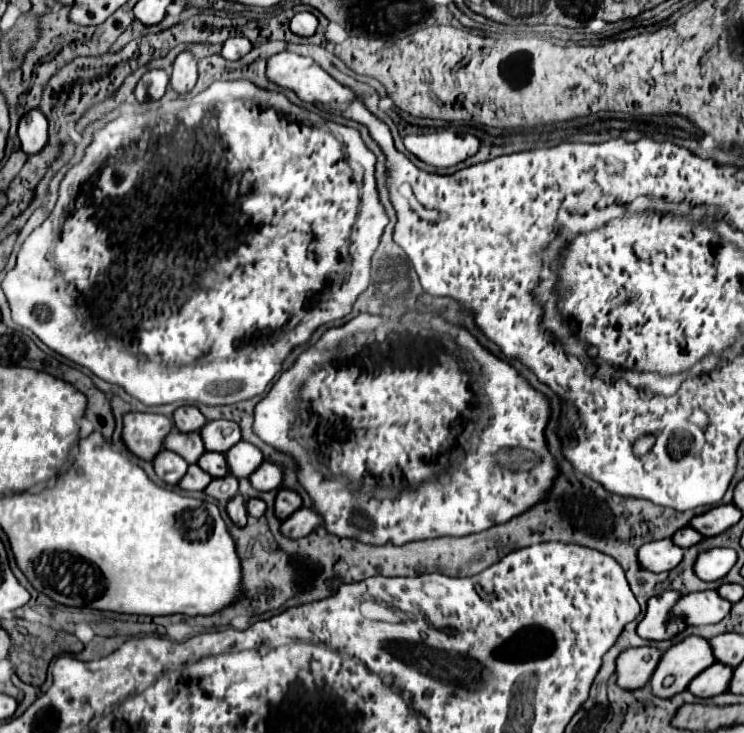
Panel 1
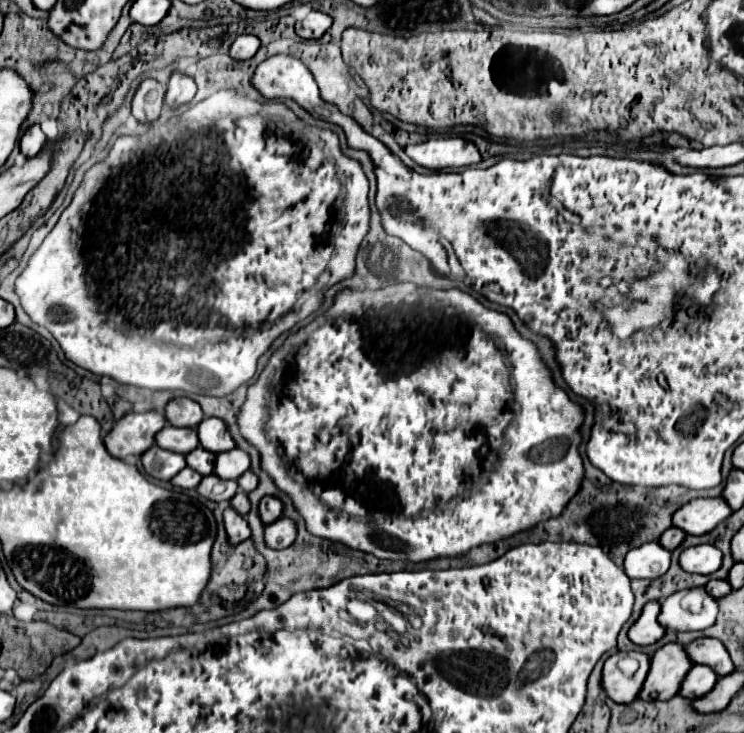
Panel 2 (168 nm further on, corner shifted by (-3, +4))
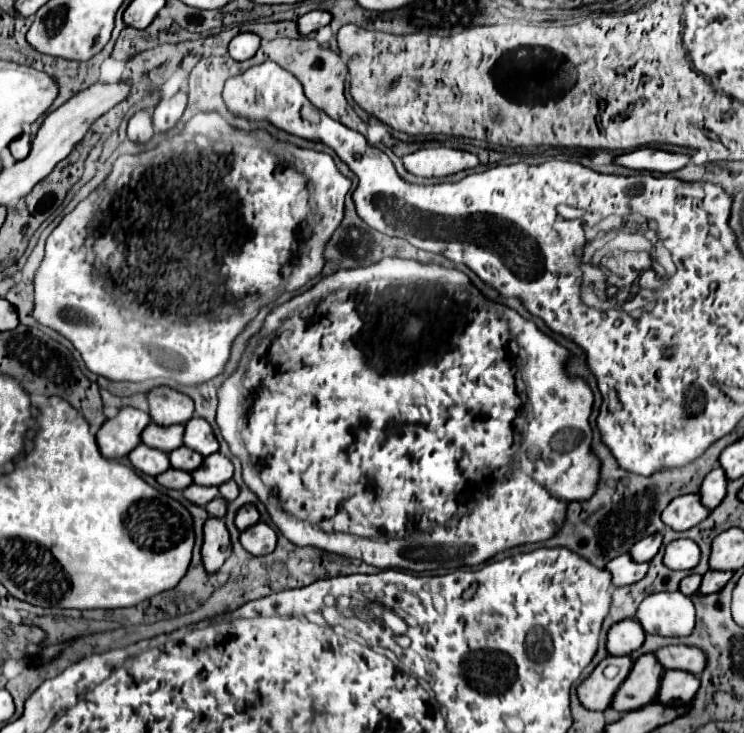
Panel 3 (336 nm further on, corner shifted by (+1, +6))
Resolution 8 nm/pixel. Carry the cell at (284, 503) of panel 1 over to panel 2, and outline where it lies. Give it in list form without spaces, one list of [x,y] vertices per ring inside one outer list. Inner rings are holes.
[[[267,495],[267,497],[261,499],[261,503],[259,503],[259,515],[261,515],[263,523],[269,525],[269,523],[277,521],[281,517],[281,513],[283,513],[283,503],[277,497]]]

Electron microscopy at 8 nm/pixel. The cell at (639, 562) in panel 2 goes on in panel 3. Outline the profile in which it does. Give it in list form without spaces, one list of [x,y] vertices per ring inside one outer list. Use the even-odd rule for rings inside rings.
[[[621,555],[617,559],[611,559],[605,565],[605,569],[611,573],[613,587],[623,587],[623,585],[629,585],[629,583],[643,579],[649,565],[647,563],[635,563],[635,561],[631,561],[629,555]]]

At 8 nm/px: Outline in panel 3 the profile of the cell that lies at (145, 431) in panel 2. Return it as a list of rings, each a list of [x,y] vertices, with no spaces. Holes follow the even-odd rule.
[[[121,407],[119,413],[107,419],[97,431],[99,451],[107,459],[119,459],[141,443],[141,431],[149,425],[151,417],[135,407]]]

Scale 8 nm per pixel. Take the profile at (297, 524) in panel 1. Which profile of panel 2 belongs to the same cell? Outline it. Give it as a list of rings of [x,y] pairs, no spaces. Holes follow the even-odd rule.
[[[279,517],[275,523],[265,527],[265,541],[271,549],[285,549],[297,539],[297,523],[289,517]]]

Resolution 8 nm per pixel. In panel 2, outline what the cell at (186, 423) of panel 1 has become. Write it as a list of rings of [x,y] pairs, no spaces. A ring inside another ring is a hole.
[[[177,397],[165,407],[165,417],[173,427],[197,427],[203,421],[203,411],[195,401]]]

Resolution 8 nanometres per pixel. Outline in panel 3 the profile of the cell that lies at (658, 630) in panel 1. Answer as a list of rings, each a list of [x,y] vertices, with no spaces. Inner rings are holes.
[[[635,619],[615,623],[607,633],[607,653],[609,655],[631,655],[645,641],[645,631]]]

